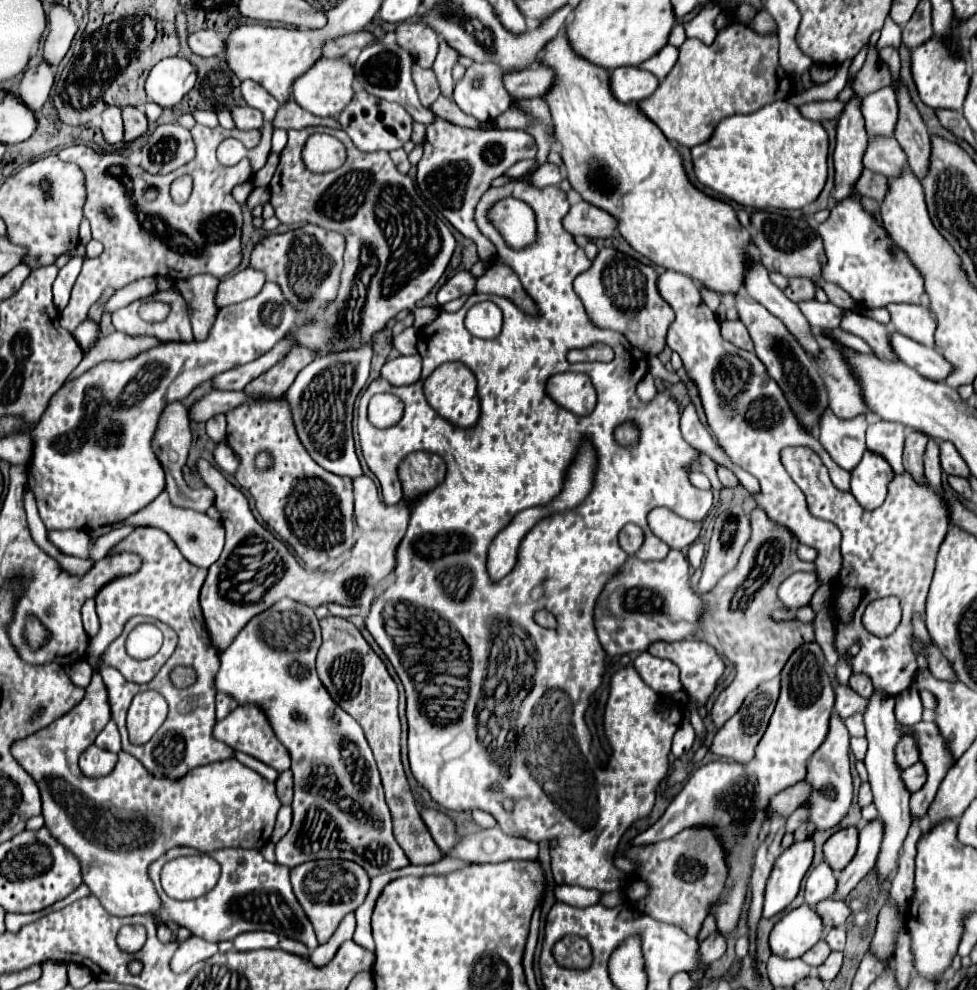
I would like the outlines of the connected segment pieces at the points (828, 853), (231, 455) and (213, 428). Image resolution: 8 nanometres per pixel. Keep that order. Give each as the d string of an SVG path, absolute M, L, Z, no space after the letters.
M856 827L840 829L824 843L824 857L826 857L824 861L834 871L842 871L856 855L856 847L858 847L858 829Z
M226 442L217 445L213 452L214 462L218 468L228 475L236 475L238 467L240 467L240 459L238 455L232 451Z
M218 414L206 422L206 433L208 437L214 439L216 443L218 443L218 441L224 441L224 439L226 439L226 426L225 414Z

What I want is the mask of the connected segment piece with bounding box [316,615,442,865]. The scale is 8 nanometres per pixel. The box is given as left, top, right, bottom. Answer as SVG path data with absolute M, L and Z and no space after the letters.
M328 615L320 621L322 627L322 647L318 651L316 669L320 675L320 681L328 687L328 693L332 699L348 713L352 715L358 725L364 729L366 741L374 753L386 803L392 811L392 823L394 823L394 837L398 845L404 849L406 857L414 865L428 865L442 859L442 851L436 847L428 827L424 825L412 791L408 787L404 767L400 761L400 719L398 719L398 689L394 679L388 675L386 665L382 659L372 651L372 647L366 643L366 639L360 635L360 631L342 617Z

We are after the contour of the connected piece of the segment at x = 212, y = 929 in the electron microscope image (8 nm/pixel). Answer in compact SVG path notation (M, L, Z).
M174 847L166 855L162 855L158 861L154 861L148 867L148 875L162 899L162 917L170 917L180 927L188 929L190 935L220 943L230 941L240 933L246 931L272 931L278 937L290 937L296 941L302 941L308 949L314 949L318 945L314 929L310 927L310 921L306 919L302 907L298 907L298 901L294 899L292 887L290 887L290 869L278 863L266 861L258 849L220 849L214 851L212 857L220 863L222 873L214 889L210 889L206 895L192 899L192 901L176 901L170 899L164 889L160 887L160 869L166 861L182 855L196 855L196 849L190 847Z

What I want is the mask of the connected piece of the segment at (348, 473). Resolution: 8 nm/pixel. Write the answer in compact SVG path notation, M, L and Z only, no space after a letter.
M362 347L362 351L344 351L342 355L316 357L298 373L282 397L290 407L298 439L306 447L308 455L326 471L350 479L362 475L352 439L352 411L360 389L368 381L370 357L372 347Z

